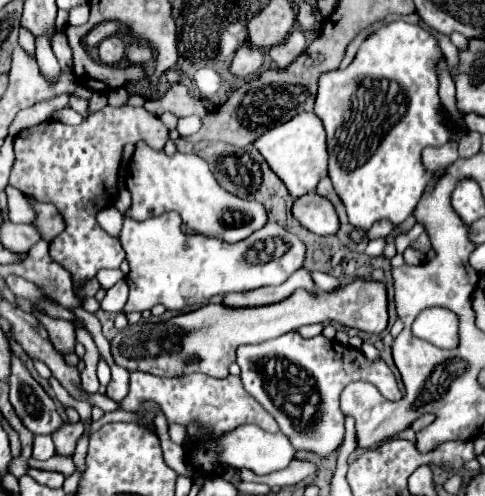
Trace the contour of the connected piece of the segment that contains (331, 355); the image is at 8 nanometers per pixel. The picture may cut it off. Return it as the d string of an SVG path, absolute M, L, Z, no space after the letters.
M288 332L274 340L240 346L236 362L242 370L246 392L276 418L282 434L292 440L292 446L296 450L310 450L320 458L332 454L344 438L340 394L350 382L370 382L386 400L402 398L396 378L384 360L368 360L360 350L328 340L322 334L306 340L298 332Z

